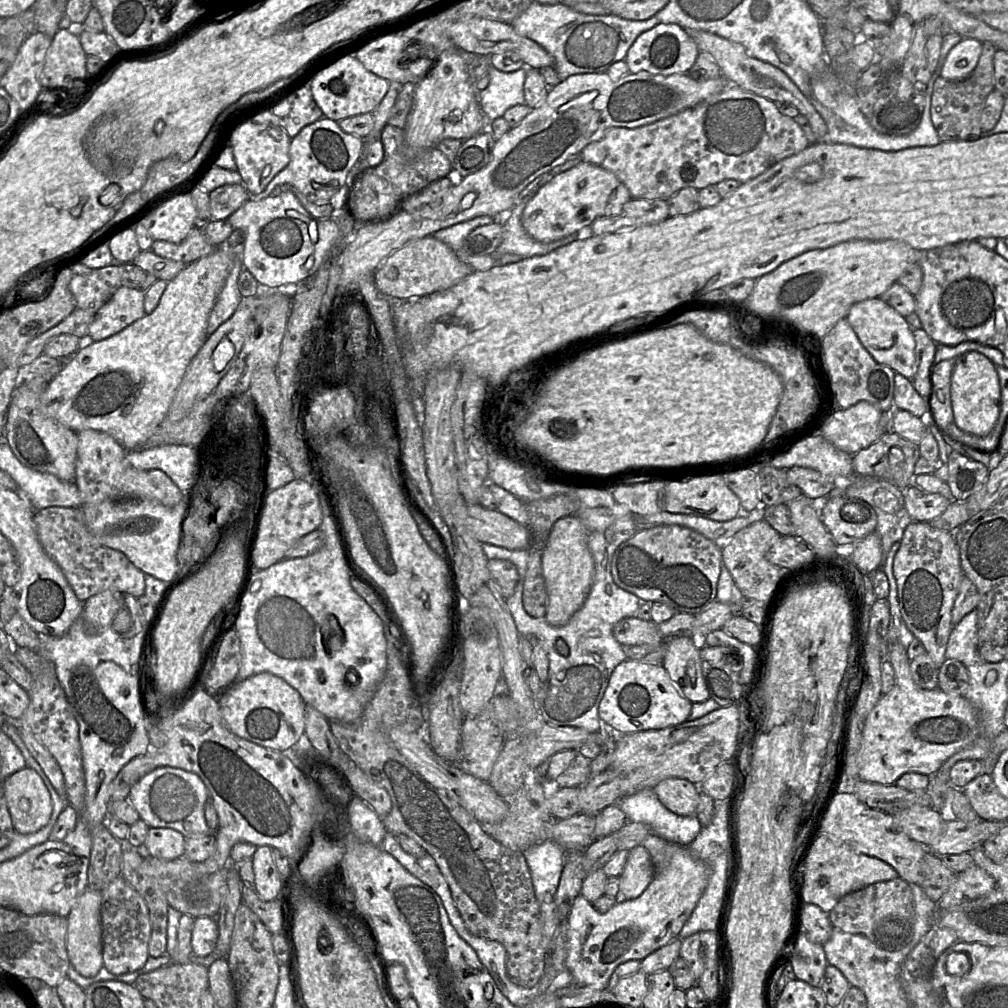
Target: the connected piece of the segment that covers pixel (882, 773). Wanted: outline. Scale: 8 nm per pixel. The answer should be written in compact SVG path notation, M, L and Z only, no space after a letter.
M900 642L890 643L888 660L895 672L895 685L891 692L882 695L865 720L861 749L857 757L858 778L884 785L895 784L905 773L930 775L936 772L952 755L970 744L978 728L977 713L964 697L949 695L939 688L924 690L912 679L907 648Z

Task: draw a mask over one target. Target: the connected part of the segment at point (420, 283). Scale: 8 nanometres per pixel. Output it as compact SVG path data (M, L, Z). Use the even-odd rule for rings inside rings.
M429 235L407 242L386 257L375 269L373 280L384 296L390 300L401 300L445 290L472 271L476 270L463 262L451 247Z

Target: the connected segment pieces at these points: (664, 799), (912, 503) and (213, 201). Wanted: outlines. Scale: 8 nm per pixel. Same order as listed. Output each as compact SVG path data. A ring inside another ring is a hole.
M667 778L652 790L660 802L671 812L681 815L697 815L700 787L684 778Z
M914 484L902 490L906 509L913 521L930 522L939 517L952 501L940 494L925 492Z
M226 184L217 187L209 193L210 212L213 220L227 219L240 208L250 194L243 184Z

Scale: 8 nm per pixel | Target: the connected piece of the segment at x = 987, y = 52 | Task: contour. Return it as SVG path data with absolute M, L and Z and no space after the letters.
M982 42L983 49L974 71L958 81L938 77L934 83L931 100L931 119L941 141L970 141L983 136L980 116L984 103L994 87L994 55L997 48L990 42Z

